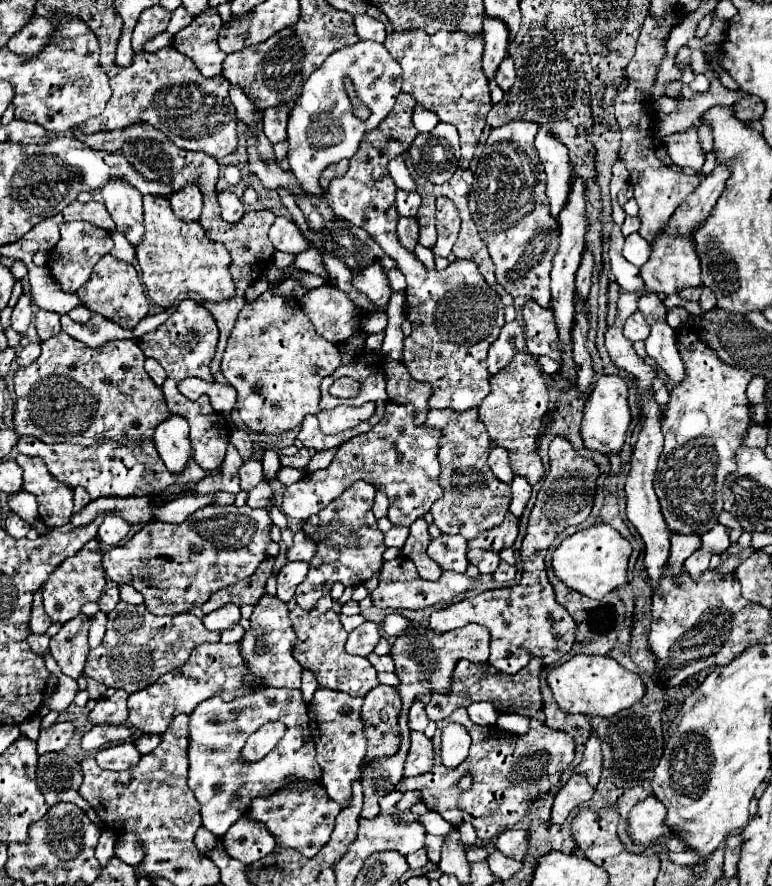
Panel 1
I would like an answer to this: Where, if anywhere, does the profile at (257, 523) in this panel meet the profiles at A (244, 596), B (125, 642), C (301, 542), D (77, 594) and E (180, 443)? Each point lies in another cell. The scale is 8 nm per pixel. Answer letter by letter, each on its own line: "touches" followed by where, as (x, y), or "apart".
A: touches (236, 581)
B: touches (162, 614)
C: apart
D: touches (101, 565)
E: apart

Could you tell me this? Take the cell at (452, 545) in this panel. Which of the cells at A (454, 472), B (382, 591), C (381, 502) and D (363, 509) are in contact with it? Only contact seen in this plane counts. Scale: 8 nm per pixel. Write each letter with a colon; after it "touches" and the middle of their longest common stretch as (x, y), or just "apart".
A: touches (455, 534)
B: touches (454, 571)
C: apart
D: apart

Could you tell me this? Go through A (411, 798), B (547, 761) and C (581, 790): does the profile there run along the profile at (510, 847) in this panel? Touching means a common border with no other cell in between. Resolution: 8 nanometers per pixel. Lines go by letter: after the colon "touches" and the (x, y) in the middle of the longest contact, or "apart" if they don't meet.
A: apart
B: touches (502, 831)
C: apart

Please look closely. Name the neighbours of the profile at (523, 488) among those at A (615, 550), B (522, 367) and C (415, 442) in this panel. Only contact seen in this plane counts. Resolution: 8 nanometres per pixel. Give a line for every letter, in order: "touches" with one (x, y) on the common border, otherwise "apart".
A: apart
B: touches (525, 478)
C: apart

